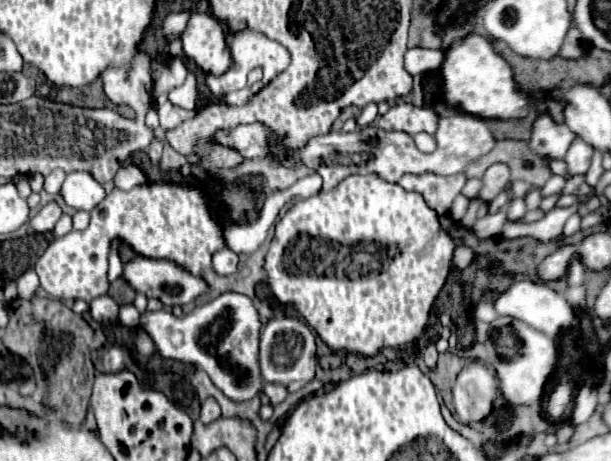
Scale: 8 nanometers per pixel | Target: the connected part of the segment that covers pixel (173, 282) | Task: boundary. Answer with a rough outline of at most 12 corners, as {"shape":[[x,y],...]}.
{"shape":[[136,256],[124,278],[164,306],[184,306],[210,290],[172,260]]}

